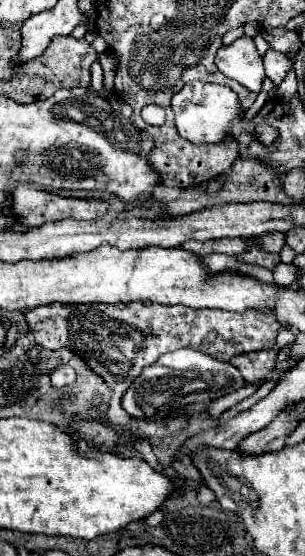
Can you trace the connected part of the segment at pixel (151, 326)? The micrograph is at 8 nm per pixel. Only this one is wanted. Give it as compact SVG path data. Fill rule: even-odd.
M51 303L45 307L37 307L25 313L25 319L35 333L35 339L45 349L71 347L75 353L83 355L87 365L99 373L113 397L111 407L107 409L107 423L111 423L123 435L127 433L127 441L141 453L141 457L159 473L169 479L177 477L173 467L163 467L155 453L149 447L149 441L139 433L133 419L123 411L121 397L131 387L137 375L153 365L163 353L177 351L183 347L207 353L217 361L229 361L235 355L259 351L275 345L277 333L281 325L277 323L273 313L261 311L245 311L245 313L229 313L221 309L191 309L183 305L162 305L159 303L93 303L93 305L63 305Z

